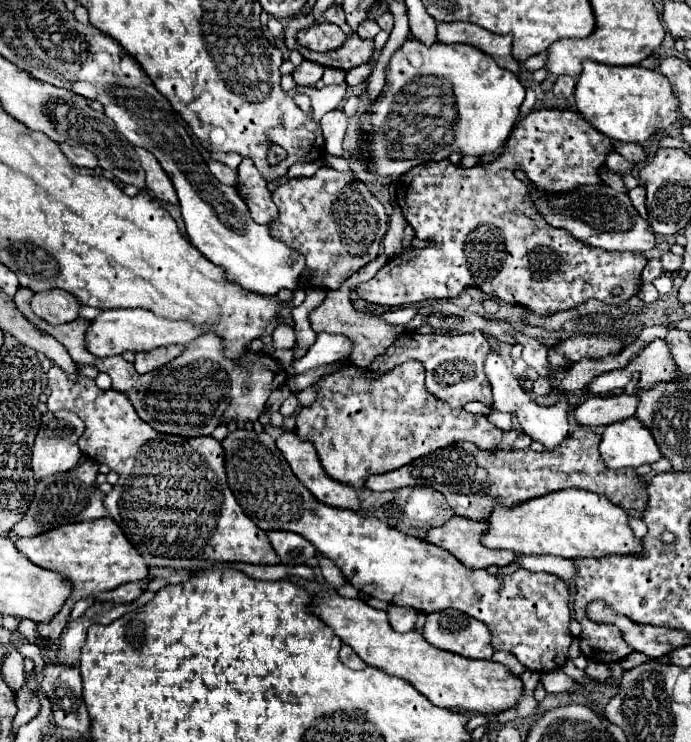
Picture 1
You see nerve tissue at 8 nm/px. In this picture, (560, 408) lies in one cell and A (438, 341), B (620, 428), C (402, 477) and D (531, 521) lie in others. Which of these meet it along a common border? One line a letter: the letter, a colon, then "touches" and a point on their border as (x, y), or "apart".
A: touches (487, 377)
B: apart
C: touches (560, 443)
D: apart

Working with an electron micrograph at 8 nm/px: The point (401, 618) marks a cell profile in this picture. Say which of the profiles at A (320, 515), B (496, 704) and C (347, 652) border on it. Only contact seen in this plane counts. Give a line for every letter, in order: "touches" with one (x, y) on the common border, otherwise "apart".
A: touches (406, 606)
B: touches (394, 628)
C: apart

